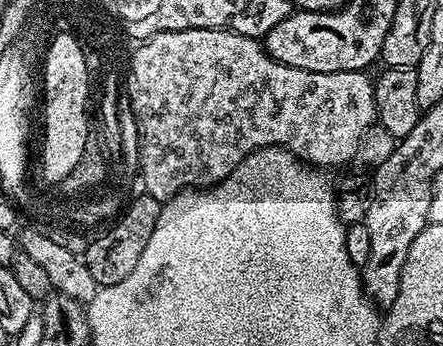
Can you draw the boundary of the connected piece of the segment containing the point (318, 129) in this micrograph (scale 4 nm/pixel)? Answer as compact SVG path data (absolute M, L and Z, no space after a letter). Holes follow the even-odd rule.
M189 28L177 32L157 32L149 39L140 41L135 50L135 55L129 58L129 69L125 74L125 98L131 101L129 113L135 119L136 132L139 136L139 168L138 177L143 177L142 189L149 196L153 196L160 204L167 201L183 190L196 188L210 188L216 182L225 180L241 160L245 160L254 150L262 146L281 146L291 151L302 162L316 168L327 166L343 166L350 158L354 159L359 152L359 141L365 130L374 125L376 121L376 100L374 81L362 70L329 72L311 72L302 68L290 67L288 64L279 63L273 56L266 53L264 43L258 38L246 38L235 34L231 30L210 30L209 28ZM196 118L199 126L194 126L191 121Z

